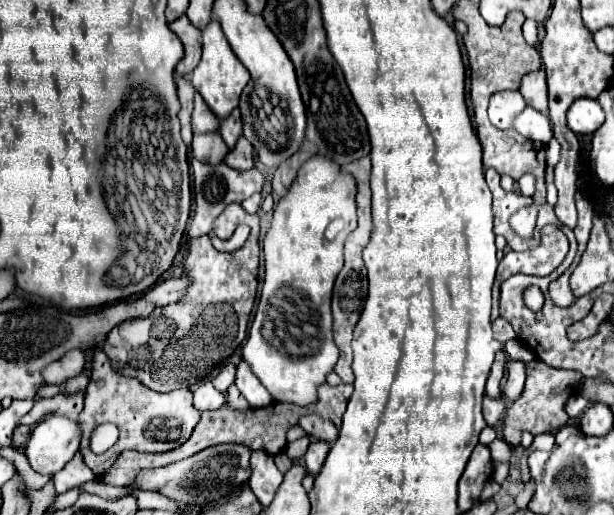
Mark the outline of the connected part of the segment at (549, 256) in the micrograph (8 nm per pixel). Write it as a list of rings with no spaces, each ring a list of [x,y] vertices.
[[[545,225],[539,247],[523,253],[509,251],[501,261],[497,269],[495,281],[492,287],[491,319],[500,316],[499,297],[500,286],[509,277],[516,273],[529,273],[529,275],[549,275],[553,269],[561,265],[569,249],[567,237],[557,225]]]

